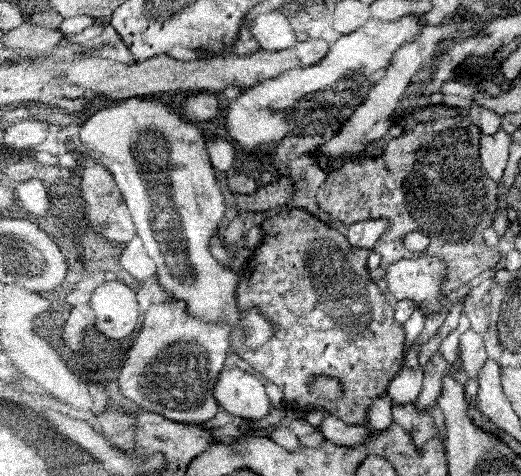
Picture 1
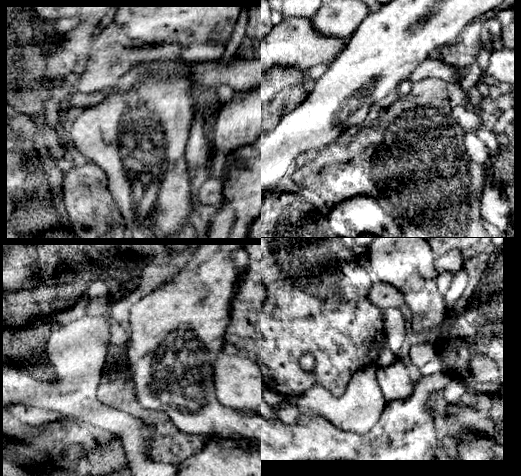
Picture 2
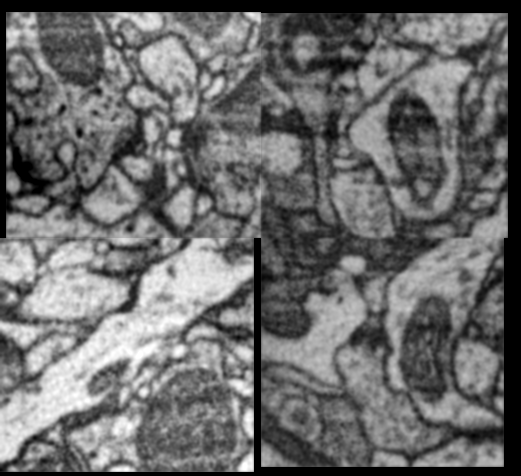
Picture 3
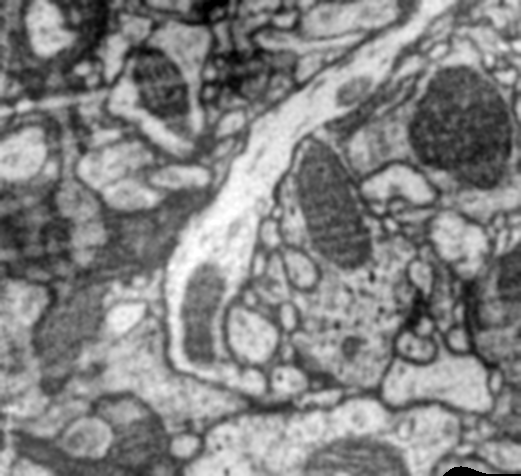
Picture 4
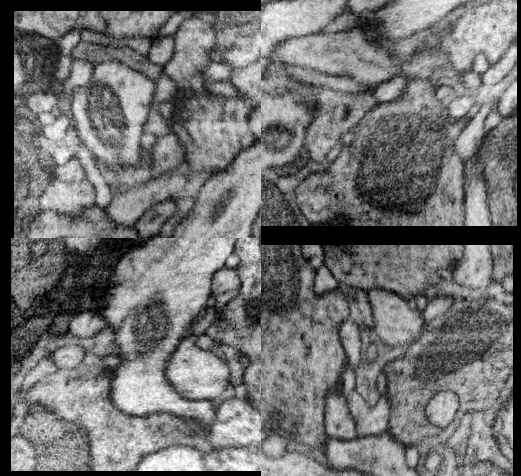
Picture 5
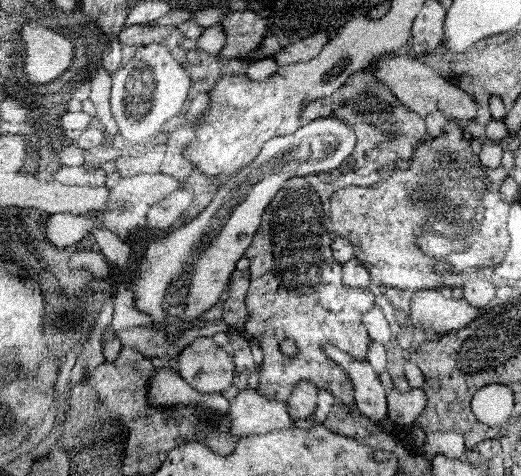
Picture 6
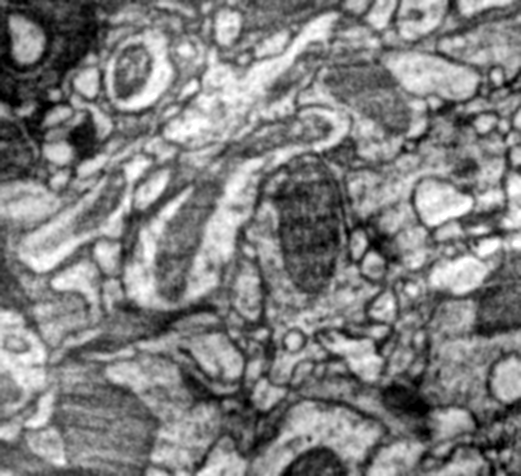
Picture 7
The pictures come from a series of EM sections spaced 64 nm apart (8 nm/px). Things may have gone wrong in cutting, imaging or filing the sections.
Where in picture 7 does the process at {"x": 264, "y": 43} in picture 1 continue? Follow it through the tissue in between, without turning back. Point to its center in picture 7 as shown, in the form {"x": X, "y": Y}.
{"x": 228, "y": 24}

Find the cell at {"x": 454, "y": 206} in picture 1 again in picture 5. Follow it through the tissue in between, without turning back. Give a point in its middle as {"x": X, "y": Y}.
{"x": 376, "y": 186}

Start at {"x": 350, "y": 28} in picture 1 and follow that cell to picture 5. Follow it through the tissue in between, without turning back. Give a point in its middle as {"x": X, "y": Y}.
{"x": 248, "y": 49}

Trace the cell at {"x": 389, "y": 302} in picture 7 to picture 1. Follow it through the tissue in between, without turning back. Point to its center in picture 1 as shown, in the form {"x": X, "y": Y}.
{"x": 404, "y": 310}

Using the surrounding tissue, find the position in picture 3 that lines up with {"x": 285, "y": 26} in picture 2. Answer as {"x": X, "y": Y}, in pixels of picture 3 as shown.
{"x": 53, "y": 275}

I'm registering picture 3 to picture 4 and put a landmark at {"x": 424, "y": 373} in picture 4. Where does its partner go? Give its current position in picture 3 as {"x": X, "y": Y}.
{"x": 137, "y": 187}

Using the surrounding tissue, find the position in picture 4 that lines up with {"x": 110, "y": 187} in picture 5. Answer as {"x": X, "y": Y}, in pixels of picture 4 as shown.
{"x": 166, "y": 141}

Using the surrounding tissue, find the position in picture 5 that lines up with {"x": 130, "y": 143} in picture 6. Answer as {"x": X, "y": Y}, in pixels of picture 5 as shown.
{"x": 108, "y": 152}

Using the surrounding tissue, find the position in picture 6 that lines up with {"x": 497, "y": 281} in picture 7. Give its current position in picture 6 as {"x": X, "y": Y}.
{"x": 485, "y": 324}

